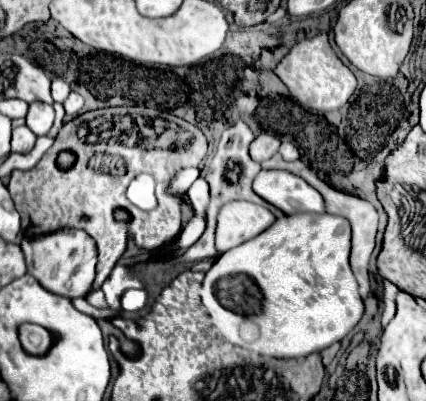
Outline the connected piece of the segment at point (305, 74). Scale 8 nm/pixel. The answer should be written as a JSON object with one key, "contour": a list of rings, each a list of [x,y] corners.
{"contour":[[[318,33],[312,39],[298,41],[286,57],[276,65],[274,73],[288,87],[290,95],[310,111],[334,111],[340,109],[356,91],[356,77],[352,71],[338,59],[334,49],[328,43],[326,33]]]}

